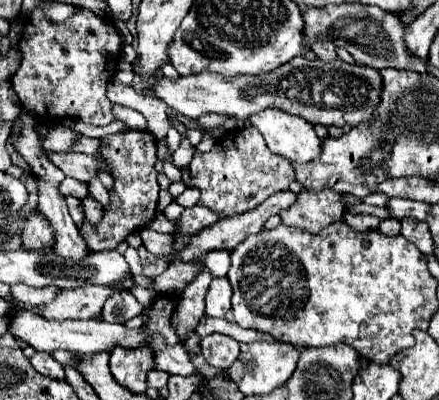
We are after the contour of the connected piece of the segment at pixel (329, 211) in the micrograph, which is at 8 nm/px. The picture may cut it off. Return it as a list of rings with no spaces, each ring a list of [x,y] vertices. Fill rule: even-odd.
[[[302,189],[298,193],[298,205],[280,213],[280,219],[286,227],[296,227],[308,233],[320,233],[330,223],[342,219],[344,209],[338,203],[338,193],[326,189],[326,193],[314,193],[310,189]]]

